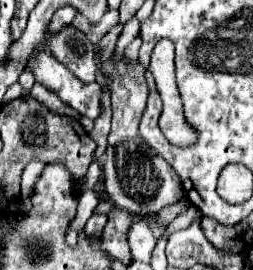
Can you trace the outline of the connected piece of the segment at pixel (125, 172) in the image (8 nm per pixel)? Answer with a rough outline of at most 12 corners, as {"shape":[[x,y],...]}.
{"shape":[[122,24],[102,40],[112,130],[104,154],[110,200],[148,216],[182,198],[174,168],[138,120],[146,68],[112,64]]}

